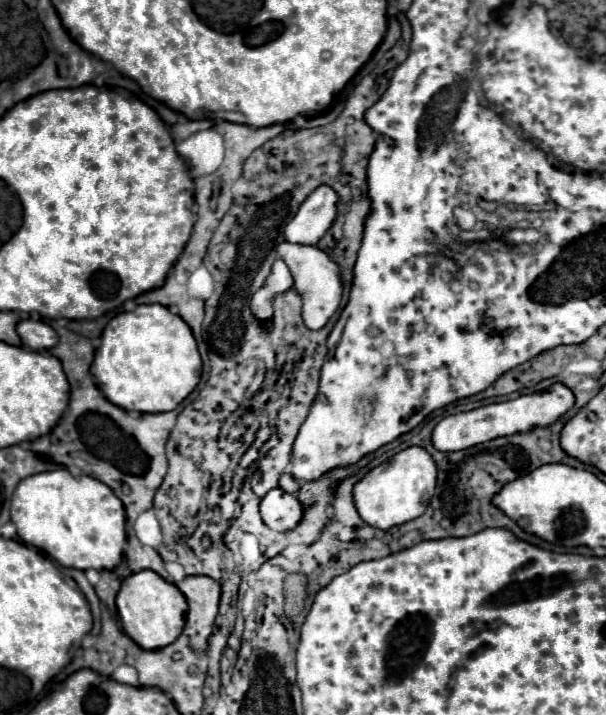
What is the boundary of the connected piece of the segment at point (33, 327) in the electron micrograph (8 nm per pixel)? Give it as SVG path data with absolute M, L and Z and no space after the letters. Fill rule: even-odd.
M21 320L17 324L17 334L21 336L21 342L31 350L47 350L57 344L57 332L45 324L45 322L33 322L33 320Z

